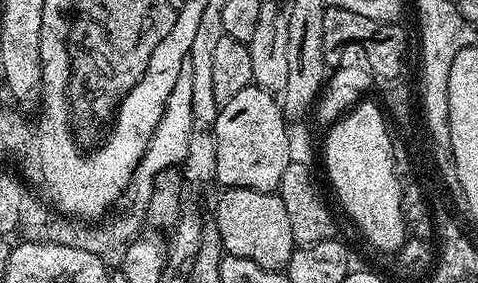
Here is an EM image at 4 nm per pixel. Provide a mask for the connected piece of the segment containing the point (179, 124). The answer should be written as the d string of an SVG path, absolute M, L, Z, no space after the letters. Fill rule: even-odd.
M186 61L181 64L181 70L182 72L179 74L177 84L173 84L173 92L169 92L169 100L165 104L163 115L154 132L151 134L149 144L145 148L143 159L139 161L135 169L135 175L131 177L129 187L131 210L117 215L116 218L108 217L106 220L98 223L100 230L107 232L111 238L129 240L140 233L139 217L141 219L144 217L147 202L151 199L151 190L155 187L155 182L158 180L159 175L165 170L176 167L187 156L187 149L189 148L189 128L193 128L193 72Z

